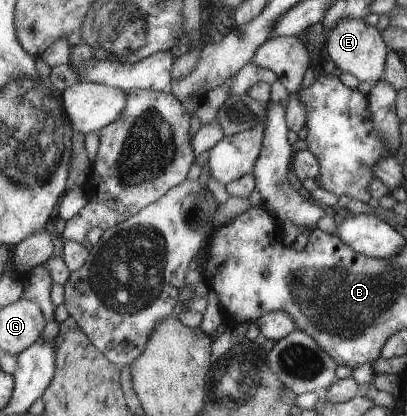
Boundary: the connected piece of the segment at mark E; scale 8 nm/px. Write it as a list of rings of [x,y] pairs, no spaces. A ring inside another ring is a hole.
[[[361,18],[340,19],[330,28],[324,40],[328,56],[342,72],[352,74],[359,82],[374,84],[378,79],[382,79],[388,46],[381,36],[379,26],[368,25]]]

